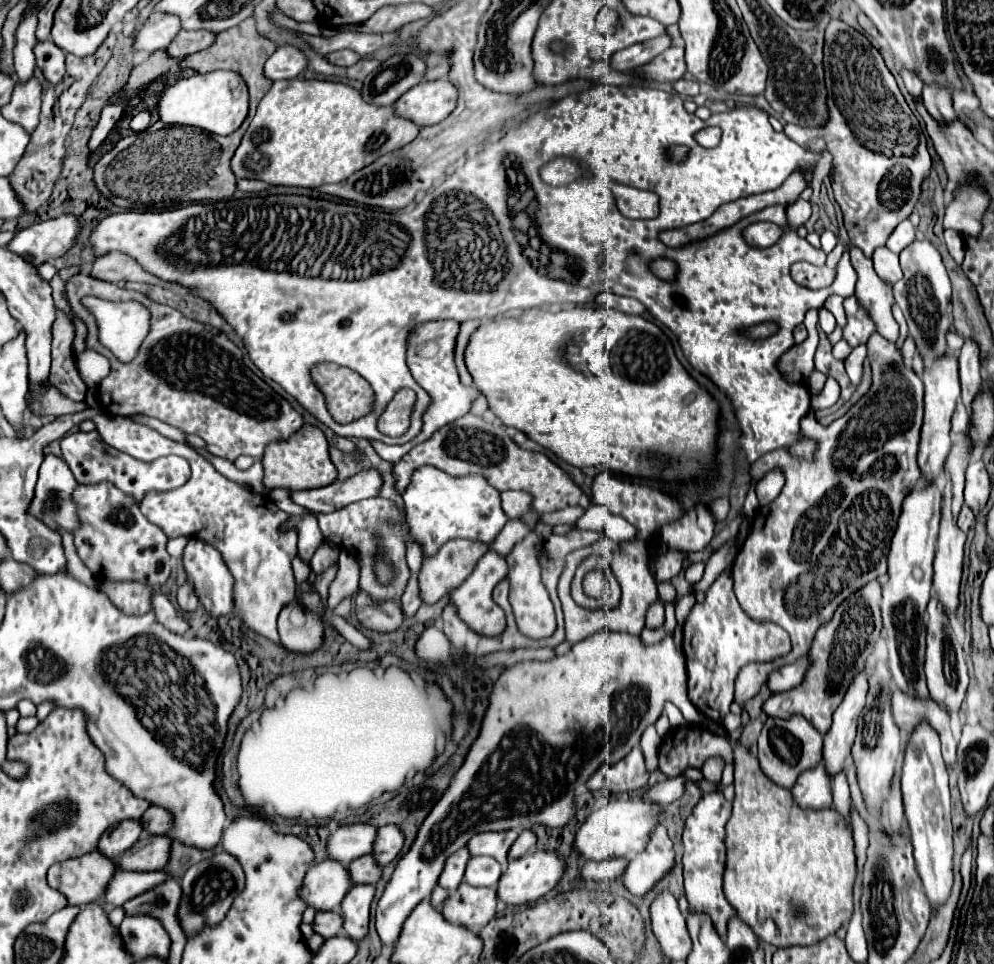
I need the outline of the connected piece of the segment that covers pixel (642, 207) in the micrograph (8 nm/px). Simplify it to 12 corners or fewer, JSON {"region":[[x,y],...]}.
{"region":[[611,183],[617,207],[631,219],[659,215],[659,197],[651,191]]}

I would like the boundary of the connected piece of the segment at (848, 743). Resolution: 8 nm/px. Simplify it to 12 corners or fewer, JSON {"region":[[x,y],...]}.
{"region":[[857,673],[823,739],[829,777],[845,769],[865,707],[869,673]]}

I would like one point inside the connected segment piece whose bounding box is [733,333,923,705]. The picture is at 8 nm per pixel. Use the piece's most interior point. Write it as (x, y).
(829, 531)

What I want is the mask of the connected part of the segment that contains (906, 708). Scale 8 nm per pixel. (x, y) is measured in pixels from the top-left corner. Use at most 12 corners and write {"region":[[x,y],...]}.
{"region":[[895,689],[893,715],[901,731],[927,721],[941,739],[945,763],[955,761],[951,715],[933,697]]}

